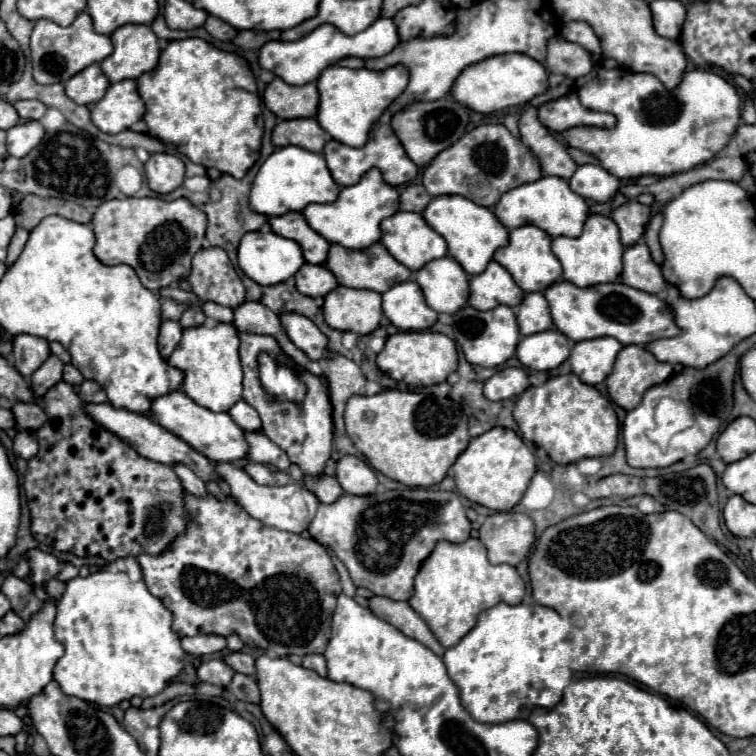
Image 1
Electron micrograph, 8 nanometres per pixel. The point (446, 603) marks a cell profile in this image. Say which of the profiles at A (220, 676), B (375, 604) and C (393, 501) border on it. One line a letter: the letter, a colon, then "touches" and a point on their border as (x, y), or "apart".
A: apart
B: touches (426, 624)
C: touches (429, 555)

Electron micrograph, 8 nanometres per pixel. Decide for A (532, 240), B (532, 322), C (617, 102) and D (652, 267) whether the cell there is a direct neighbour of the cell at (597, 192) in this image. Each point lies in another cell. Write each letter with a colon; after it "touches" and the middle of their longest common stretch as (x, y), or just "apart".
A: apart
B: apart
C: touches (610, 172)
D: apart

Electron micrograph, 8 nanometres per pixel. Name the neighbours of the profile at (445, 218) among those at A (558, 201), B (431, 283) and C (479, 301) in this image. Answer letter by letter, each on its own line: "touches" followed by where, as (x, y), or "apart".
A: touches (499, 221)
B: touches (460, 264)
C: touches (483, 269)

